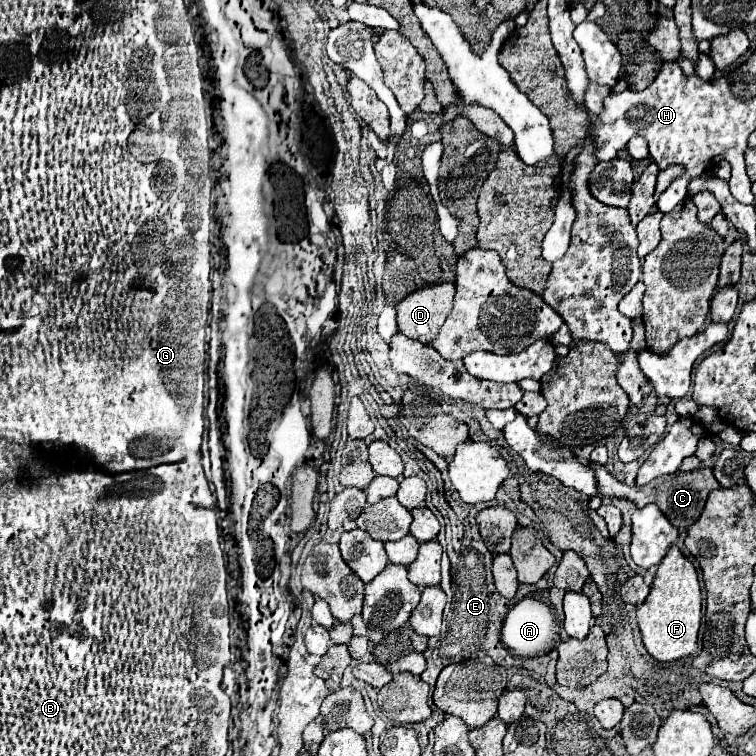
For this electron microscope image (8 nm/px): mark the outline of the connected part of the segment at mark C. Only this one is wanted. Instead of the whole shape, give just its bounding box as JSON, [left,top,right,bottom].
[589,463,721,529]

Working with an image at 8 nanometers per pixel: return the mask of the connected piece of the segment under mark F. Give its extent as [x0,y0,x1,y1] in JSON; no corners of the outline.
[637,545,701,661]

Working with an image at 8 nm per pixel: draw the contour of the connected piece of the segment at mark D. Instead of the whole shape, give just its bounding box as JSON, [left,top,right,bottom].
[397,283,455,343]

